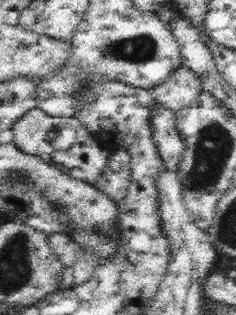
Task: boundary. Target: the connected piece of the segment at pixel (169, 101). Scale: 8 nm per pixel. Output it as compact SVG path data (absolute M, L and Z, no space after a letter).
M186 67L177 70L177 72L175 72L175 74L167 80L167 82L150 89L153 92L159 106L167 110L174 111L177 114L189 108L193 102L196 102L197 96L201 95L205 90L203 88L202 80Z

